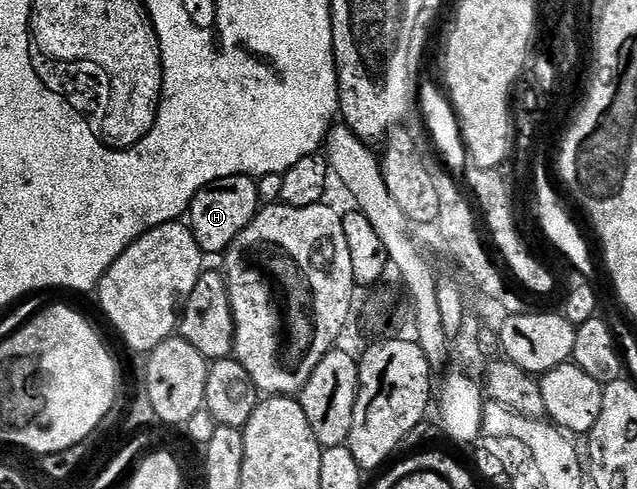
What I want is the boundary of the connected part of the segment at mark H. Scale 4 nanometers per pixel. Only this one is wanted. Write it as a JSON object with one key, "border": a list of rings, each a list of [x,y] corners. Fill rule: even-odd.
{"border":[[[247,174],[225,176],[195,193],[189,211],[189,225],[204,255],[222,255],[241,236],[243,229],[261,209],[259,183]]]}

